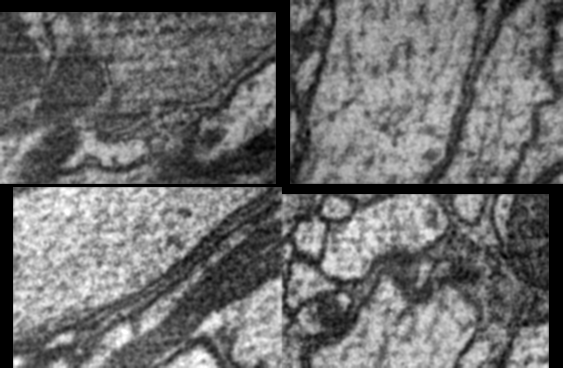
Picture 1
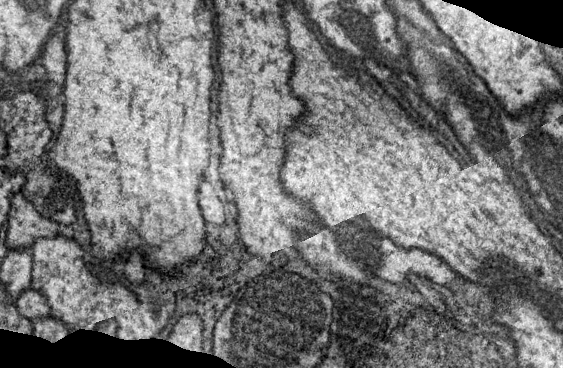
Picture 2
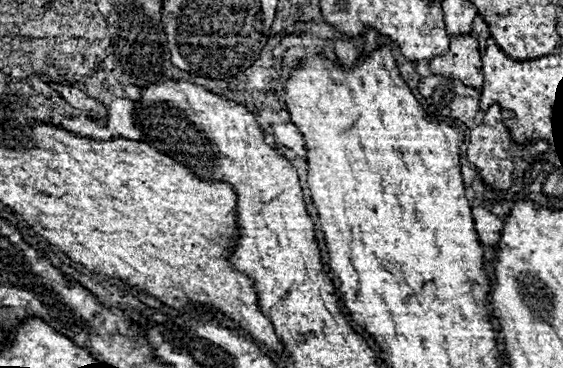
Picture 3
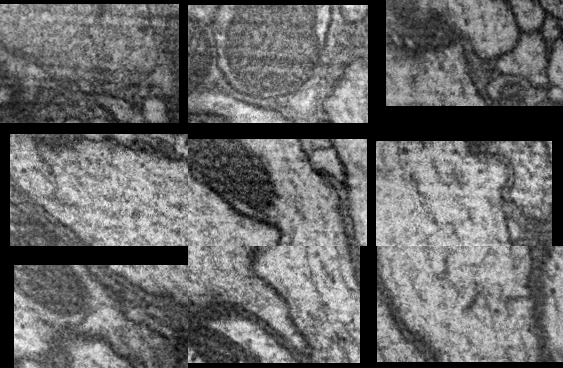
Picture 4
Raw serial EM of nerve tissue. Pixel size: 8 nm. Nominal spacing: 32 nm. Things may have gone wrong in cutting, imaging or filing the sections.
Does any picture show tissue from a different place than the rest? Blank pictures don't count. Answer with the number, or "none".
none

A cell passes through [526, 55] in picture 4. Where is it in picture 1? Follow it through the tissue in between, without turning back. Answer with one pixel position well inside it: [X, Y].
[305, 282]

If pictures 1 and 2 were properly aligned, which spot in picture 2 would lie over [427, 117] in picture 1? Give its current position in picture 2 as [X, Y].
[182, 47]

